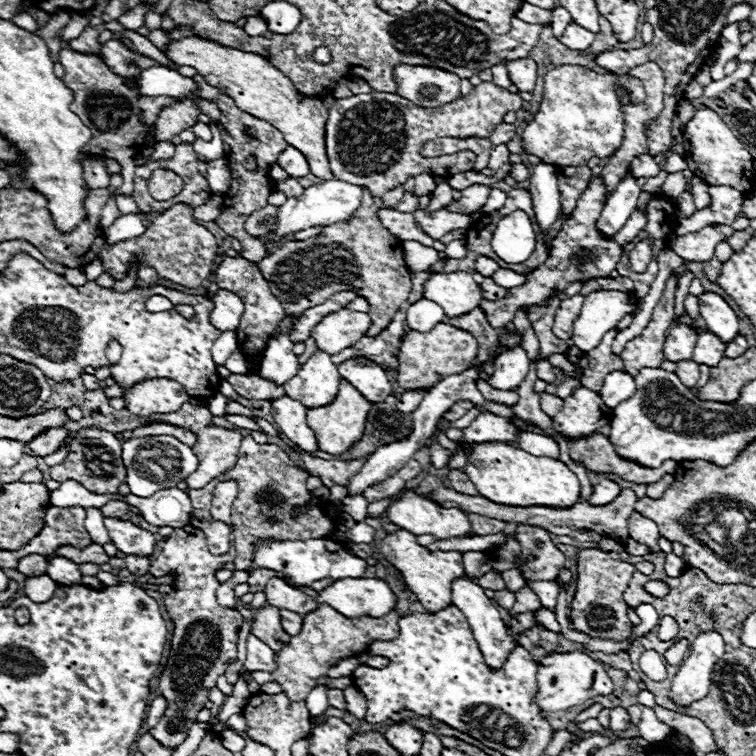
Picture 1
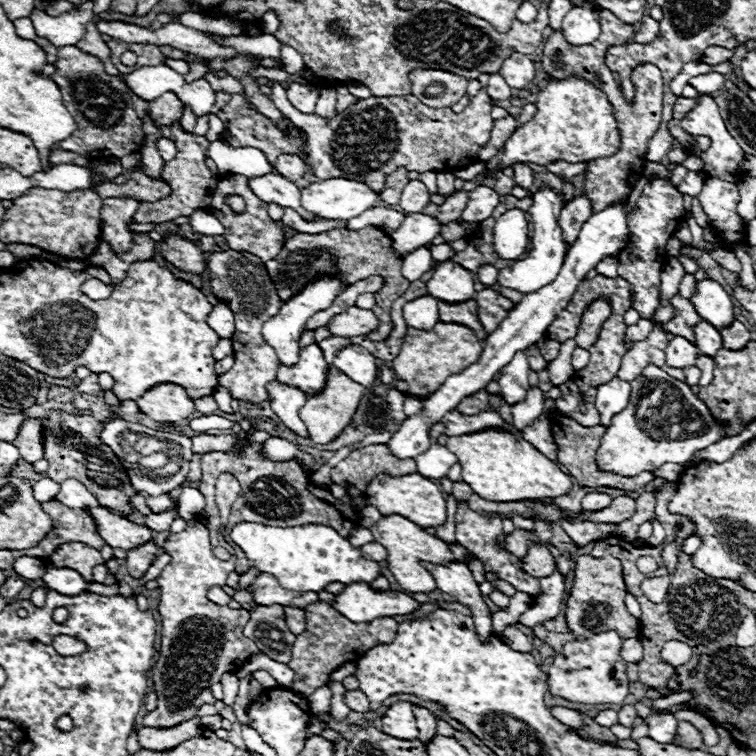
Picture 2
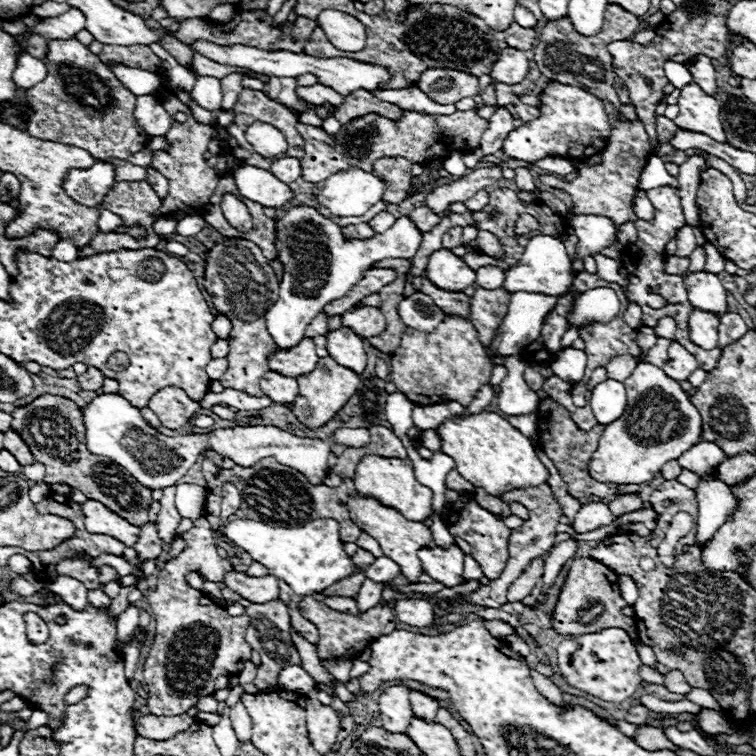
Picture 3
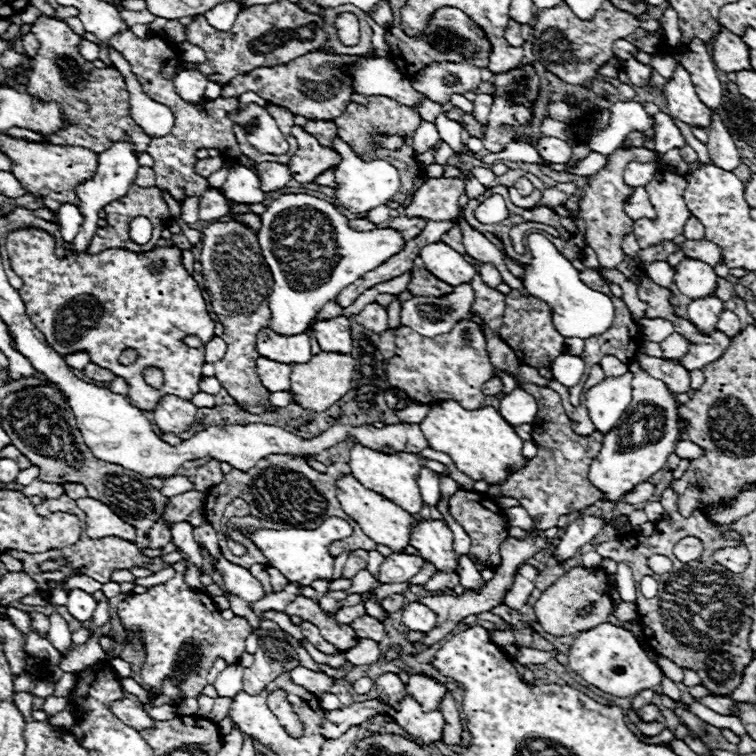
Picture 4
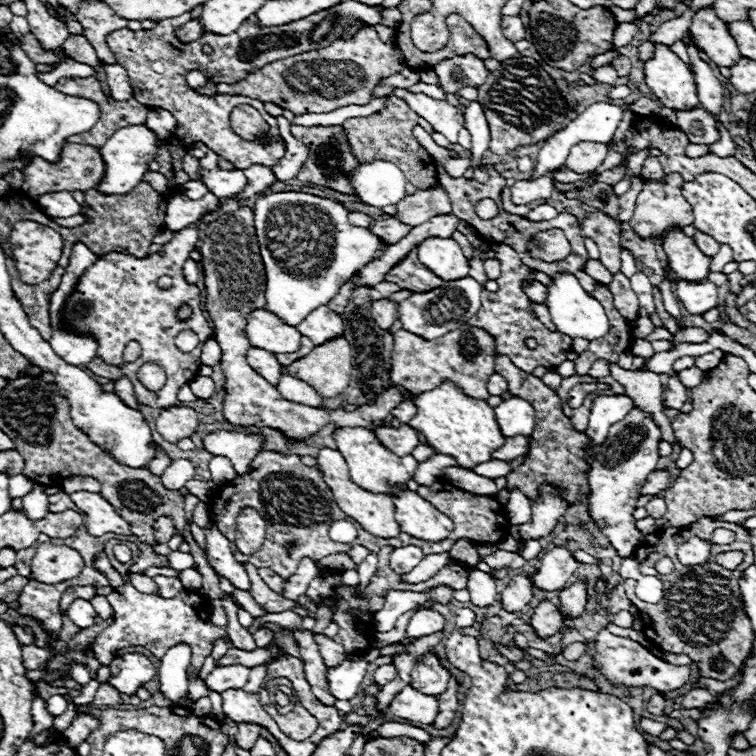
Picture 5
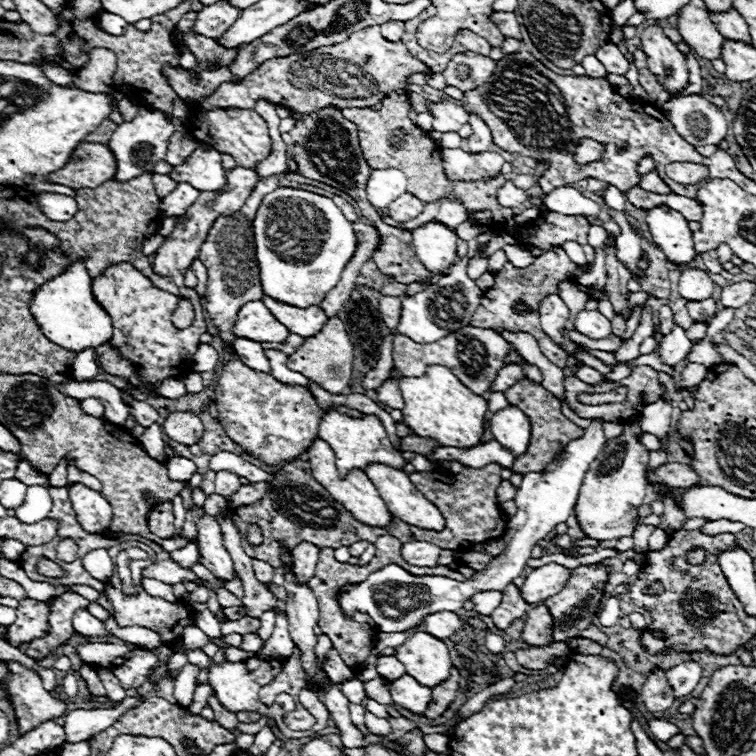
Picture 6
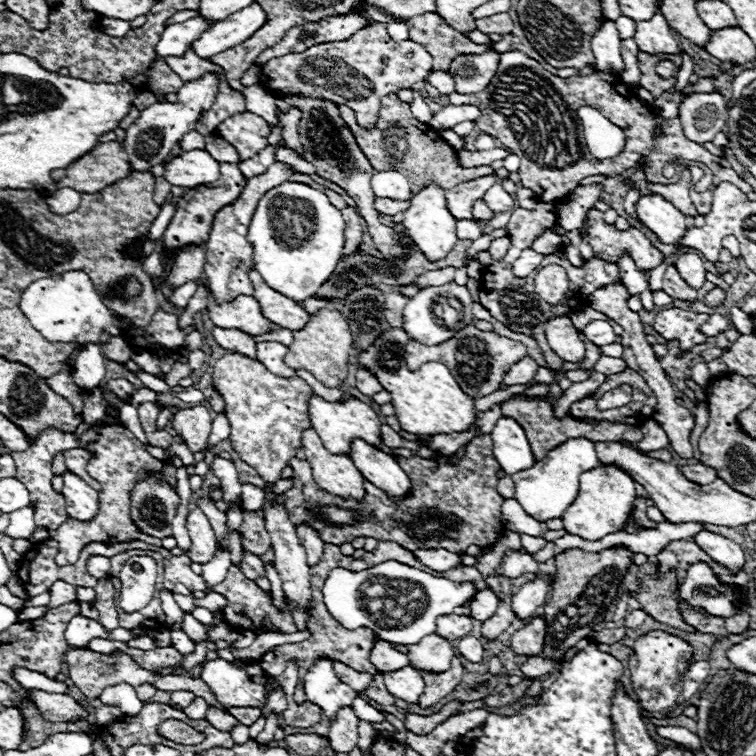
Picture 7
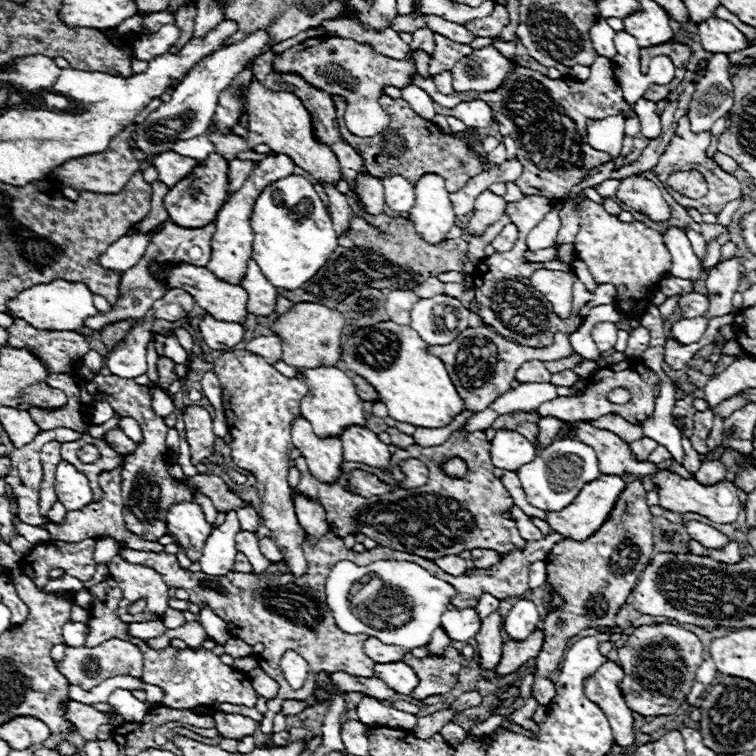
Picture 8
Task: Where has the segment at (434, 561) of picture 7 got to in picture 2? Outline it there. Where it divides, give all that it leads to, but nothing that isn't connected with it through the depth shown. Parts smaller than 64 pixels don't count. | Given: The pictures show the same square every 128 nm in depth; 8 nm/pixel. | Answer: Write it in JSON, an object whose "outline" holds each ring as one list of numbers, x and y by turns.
{"outline":[[238,522,230,528,228,536,234,540,234,544,238,544,244,550,246,558,250,560,250,566,276,576,286,590,320,592,332,582,372,582,380,576,378,562,364,560,358,548,350,546,346,538,342,538,340,534,336,534,336,530,324,524,272,528,254,522]]}

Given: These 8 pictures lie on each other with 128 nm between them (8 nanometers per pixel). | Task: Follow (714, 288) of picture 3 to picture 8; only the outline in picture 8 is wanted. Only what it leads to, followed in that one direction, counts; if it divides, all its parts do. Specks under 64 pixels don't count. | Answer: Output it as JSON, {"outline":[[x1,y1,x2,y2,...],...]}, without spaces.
{"outline":[[642,174,622,178,616,190,616,198,634,208,636,212,650,216,656,222,666,222,670,216,670,208,664,202,662,192,654,182,650,182]]}

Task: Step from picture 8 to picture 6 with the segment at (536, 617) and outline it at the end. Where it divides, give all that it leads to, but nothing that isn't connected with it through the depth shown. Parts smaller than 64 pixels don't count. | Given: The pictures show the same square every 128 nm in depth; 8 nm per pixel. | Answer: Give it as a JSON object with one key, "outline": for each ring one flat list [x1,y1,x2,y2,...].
{"outline":[[546,564,540,568,534,568,528,576,524,586,520,588,522,598,528,604,542,604,542,600,558,594,570,578,570,570,560,564]]}

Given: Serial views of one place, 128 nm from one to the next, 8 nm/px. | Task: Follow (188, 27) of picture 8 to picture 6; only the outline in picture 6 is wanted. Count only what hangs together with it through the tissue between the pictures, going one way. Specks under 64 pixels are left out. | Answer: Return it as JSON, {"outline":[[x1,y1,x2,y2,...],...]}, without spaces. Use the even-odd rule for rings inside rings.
{"outline":[[370,26,360,32,354,32,348,40,332,46,322,46,310,52,272,58,258,66,252,74,246,76,242,84,222,82,212,96,200,98,198,104,202,110,214,108,252,108,258,98,266,98,274,104,286,106,288,110,308,114,312,110,324,106,356,106,356,108,370,108,380,102,388,92,402,90,408,86,410,74,428,72,430,68,424,66,418,58,412,58,408,48,402,42,390,42,380,34,380,26],[346,60,346,62,336,62],[352,64,358,66,364,74,352,74],[290,86,298,90,290,90]]}

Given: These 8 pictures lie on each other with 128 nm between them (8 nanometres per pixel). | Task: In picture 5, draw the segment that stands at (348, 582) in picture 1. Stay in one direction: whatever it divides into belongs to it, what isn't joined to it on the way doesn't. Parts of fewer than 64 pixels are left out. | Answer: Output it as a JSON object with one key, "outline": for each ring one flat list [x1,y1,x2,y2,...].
{"outline":[[420,610,412,616,408,628,406,628,406,638,420,638,420,636,428,636,428,634,436,634,436,632,444,632,446,630,446,618,436,612,436,610]]}

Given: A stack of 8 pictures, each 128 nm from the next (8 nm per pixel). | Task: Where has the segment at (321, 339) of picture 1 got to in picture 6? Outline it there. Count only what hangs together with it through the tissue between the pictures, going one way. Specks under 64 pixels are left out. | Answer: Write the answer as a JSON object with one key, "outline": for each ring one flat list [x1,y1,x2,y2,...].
{"outline":[[382,296,380,298,380,318,384,324,394,330,400,320,400,298,398,296]]}

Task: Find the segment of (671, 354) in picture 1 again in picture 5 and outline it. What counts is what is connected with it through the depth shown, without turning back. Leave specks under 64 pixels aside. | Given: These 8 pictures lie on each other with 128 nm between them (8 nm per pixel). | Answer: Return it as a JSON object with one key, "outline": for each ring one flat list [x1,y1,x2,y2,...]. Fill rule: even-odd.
{"outline":[[638,338,638,340,634,342,632,354,638,354,638,356,642,356,644,360,648,360,648,358,654,354,654,350,652,350,652,344,650,344,648,340,642,340,642,338],[676,376,670,378,668,380,668,390,664,392,664,406,680,410,686,400,688,400,688,388,682,386]]}

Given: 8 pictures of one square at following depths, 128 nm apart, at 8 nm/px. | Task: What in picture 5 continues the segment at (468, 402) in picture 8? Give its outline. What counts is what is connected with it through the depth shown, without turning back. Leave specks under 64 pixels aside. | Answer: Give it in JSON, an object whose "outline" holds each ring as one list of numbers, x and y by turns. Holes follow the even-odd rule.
{"outline":[[532,282,532,284,524,286,524,290,526,290,526,294,528,294,528,298,530,298,532,302,536,302,536,304,546,304,548,288,546,288,544,284,540,284,540,282],[464,324,458,330,438,338,424,340,406,330,398,330,394,334,394,352,392,352,392,370,390,378,396,386,404,386,408,392,418,394,422,390,436,388,444,378,454,380,468,396,478,400,488,400,486,382,494,374,496,360,496,340,476,326],[610,362,608,366,610,366,610,376,626,388,626,394,632,398,634,406,640,406,640,410,648,410,648,414,652,414,652,420,660,426,660,434,664,434,662,440,678,442,674,438,672,428,670,428,670,420,662,410,662,382,660,382,660,376,654,374,654,372,624,370,614,362]]}

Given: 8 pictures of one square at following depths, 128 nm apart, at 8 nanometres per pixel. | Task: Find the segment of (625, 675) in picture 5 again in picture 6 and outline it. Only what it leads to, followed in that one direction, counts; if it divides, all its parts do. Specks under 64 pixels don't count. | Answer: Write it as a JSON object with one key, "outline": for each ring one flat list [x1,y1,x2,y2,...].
{"outline":[[684,662,684,664,670,668,666,676,668,676,668,682,670,682,676,698,682,698,682,696,690,694,696,688,696,684,700,682,702,666,698,662]]}

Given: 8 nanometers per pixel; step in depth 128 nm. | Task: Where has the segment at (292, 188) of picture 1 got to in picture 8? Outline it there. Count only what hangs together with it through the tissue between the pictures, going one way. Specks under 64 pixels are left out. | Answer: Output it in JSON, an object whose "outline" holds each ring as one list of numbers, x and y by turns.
{"outline":[[164,152,158,154,152,162,152,166,158,170,158,180,164,182,166,186,174,186,178,180,184,178,184,174,188,174,188,170,192,170,198,164,198,160,194,158,186,158,180,156,176,152]]}

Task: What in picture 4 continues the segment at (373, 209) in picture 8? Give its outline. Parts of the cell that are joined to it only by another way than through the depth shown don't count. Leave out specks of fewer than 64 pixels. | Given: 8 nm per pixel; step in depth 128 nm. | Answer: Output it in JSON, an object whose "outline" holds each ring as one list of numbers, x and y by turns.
{"outline":[[428,178,420,190,414,194,412,204,404,208,408,218,428,218,428,220,444,220,458,216,458,196,464,192,464,178]]}

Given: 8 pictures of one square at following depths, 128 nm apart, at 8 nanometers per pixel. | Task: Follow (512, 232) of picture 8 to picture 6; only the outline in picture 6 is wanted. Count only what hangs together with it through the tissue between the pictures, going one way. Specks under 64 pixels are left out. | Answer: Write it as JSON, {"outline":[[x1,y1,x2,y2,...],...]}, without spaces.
{"outline":[[500,248,500,250,496,250,496,252,488,258,488,270,490,270,490,272,496,272,496,270,500,270,506,262,508,262,508,258,506,258,504,250]]}

